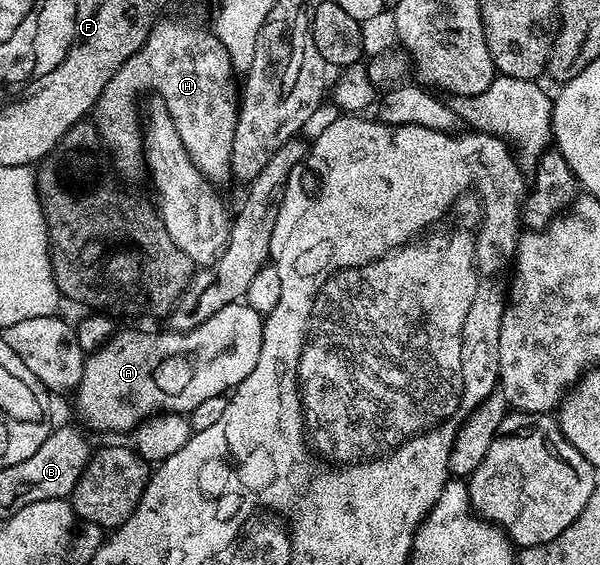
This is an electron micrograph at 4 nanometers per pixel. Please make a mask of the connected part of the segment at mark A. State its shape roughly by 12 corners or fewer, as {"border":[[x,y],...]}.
{"border":[[238,303],[186,333],[113,336],[84,358],[77,413],[133,431],[188,415],[259,363]]}

